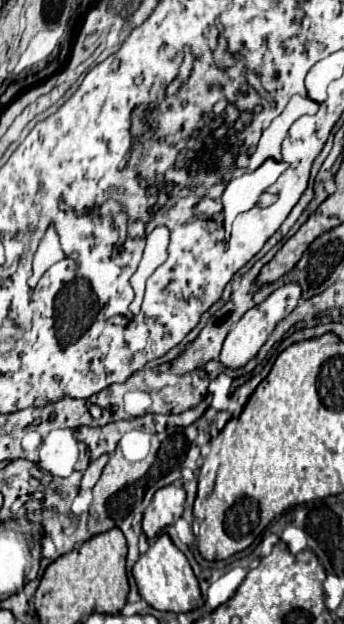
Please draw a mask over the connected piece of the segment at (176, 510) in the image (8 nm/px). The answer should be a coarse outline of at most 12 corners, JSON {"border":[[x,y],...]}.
{"border":[[166,485],[144,511],[142,529],[154,539],[180,519],[186,491]]}

